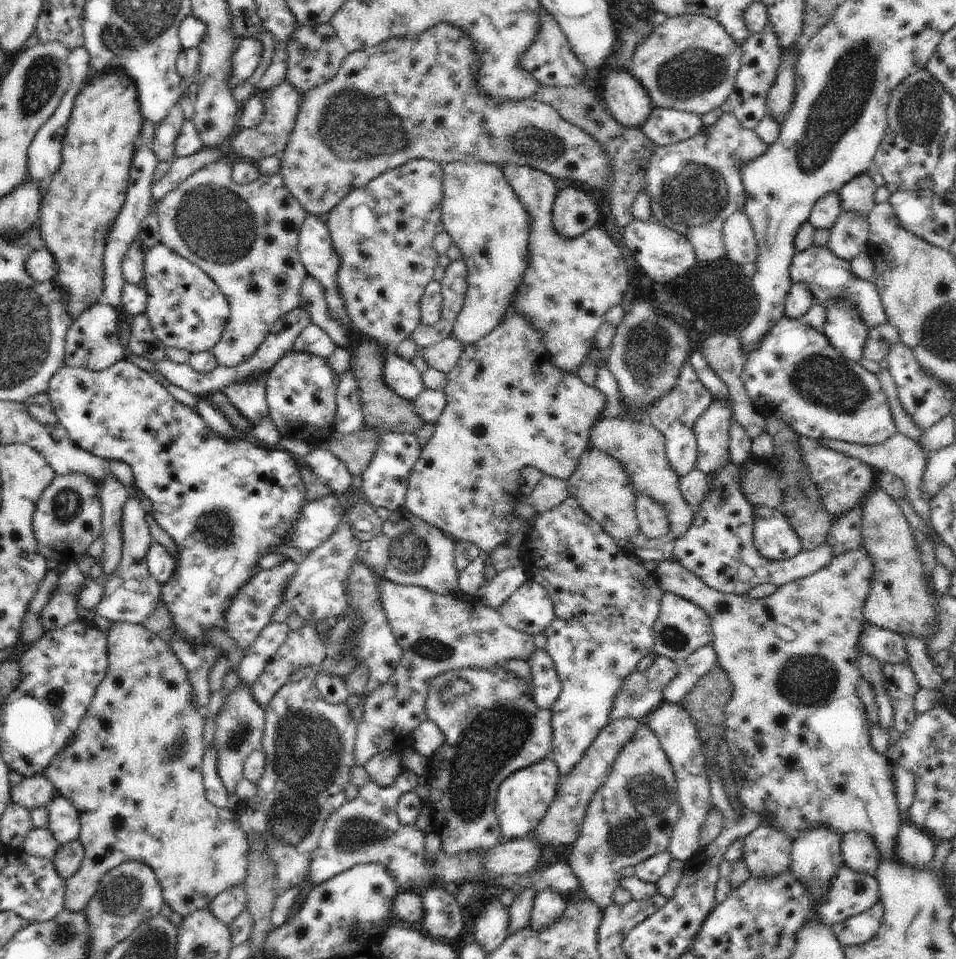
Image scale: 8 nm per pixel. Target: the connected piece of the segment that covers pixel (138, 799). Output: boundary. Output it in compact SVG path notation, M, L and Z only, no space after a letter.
M114 622L112 628L106 632L109 665L104 680L100 686L96 688L96 692L92 697L92 702L86 711L86 716L82 718L76 736L72 740L72 744L68 744L60 754L56 754L56 758L52 760L52 764L42 772L58 790L58 793L64 798L72 802L72 806L76 808L81 822L81 831L78 839L84 847L84 858L82 859L78 872L68 882L65 882L65 899L64 908L70 912L78 912L86 908L87 902L96 894L102 878L108 874L109 870L124 864L128 861L144 862L148 864L158 882L162 887L162 896L173 912L180 914L182 917L190 916L196 910L202 910L209 906L210 902L224 892L226 888L232 888L245 880L247 874L249 842L247 834L242 830L238 813L234 808L226 809L218 808L205 795L203 783L203 756L206 746L204 746L204 725L205 725L205 709L198 708L192 700L192 682L188 680L188 670L180 664L178 656L174 654L174 650L170 648L170 644L158 637L154 632L150 632L143 624L137 625L130 622Z

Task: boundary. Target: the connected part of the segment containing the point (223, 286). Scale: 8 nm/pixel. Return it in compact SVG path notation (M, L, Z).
M224 157L204 164L174 190L155 203L161 243L201 268L228 299L231 315L218 344L212 348L217 364L240 366L262 346L277 320L299 306L300 288L308 276L297 251L300 230L308 216L304 206L286 188L282 174L260 175L250 184L240 185L232 178L232 163Z

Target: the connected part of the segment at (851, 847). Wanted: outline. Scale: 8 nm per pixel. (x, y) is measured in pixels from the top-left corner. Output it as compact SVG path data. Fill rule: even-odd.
M852 831L843 834L841 842L843 862L856 872L875 875L880 864L880 852L869 834Z

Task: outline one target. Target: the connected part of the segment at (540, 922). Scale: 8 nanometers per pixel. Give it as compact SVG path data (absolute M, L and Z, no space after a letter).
M544 889L536 893L533 900L530 928L534 932L540 932L544 928L550 928L561 914L564 914L566 908L564 898L554 889Z

